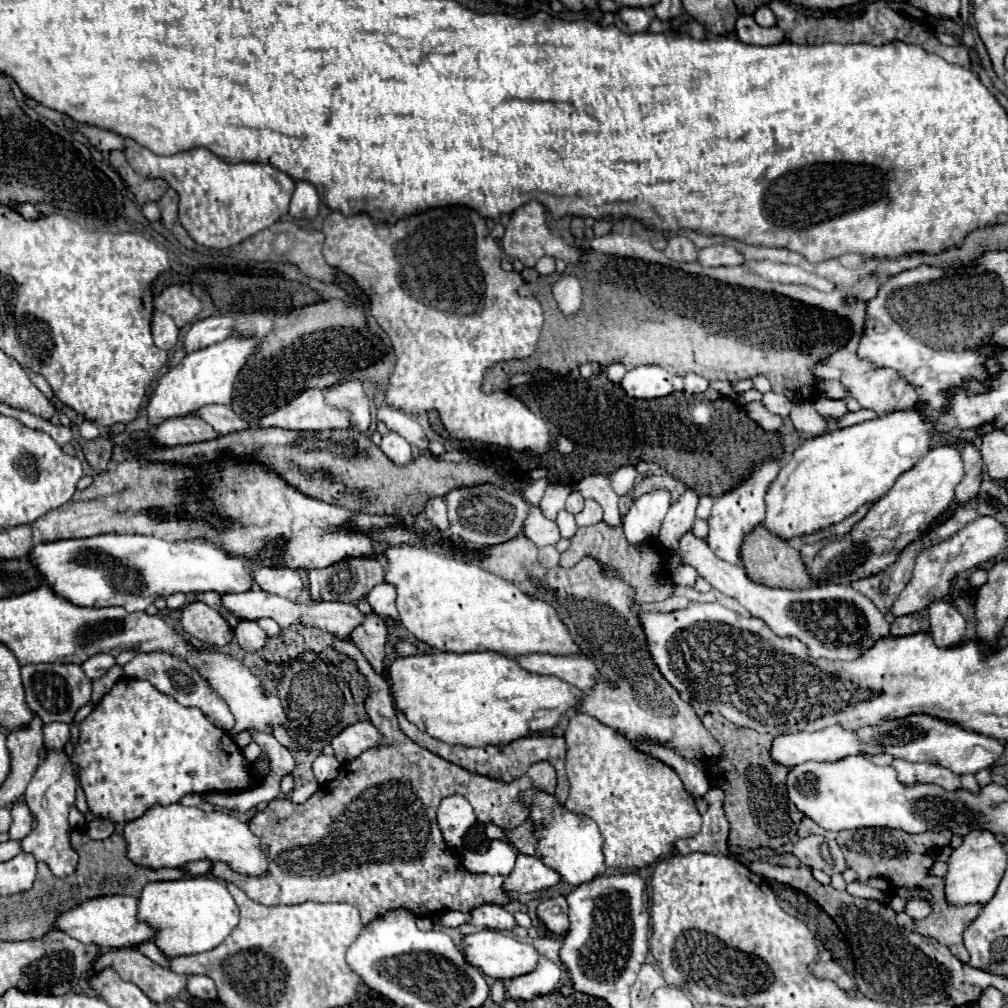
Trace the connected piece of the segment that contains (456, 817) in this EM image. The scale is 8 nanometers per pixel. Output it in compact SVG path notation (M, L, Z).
M448 796L438 806L438 824L446 844L454 850L462 850L462 836L476 822L474 810L464 796Z

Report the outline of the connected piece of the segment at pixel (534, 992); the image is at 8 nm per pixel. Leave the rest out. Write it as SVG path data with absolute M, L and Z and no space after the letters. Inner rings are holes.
M542 956L536 968L524 976L518 976L508 986L508 994L516 1000L532 1000L544 994L554 992L562 978L562 970L548 956Z

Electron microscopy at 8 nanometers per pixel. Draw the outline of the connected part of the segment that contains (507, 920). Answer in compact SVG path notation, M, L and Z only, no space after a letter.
M482 904L478 908L470 910L472 920L470 924L478 928L492 928L492 930L514 930L518 926L516 918L498 904Z

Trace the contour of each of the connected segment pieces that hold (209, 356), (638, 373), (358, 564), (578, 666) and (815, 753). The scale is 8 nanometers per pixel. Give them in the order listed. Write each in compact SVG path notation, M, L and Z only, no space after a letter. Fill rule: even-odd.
M234 334L232 338L226 338L224 342L212 344L204 350L190 352L180 364L168 368L168 372L158 380L158 386L154 388L146 406L148 424L156 428L164 420L190 416L210 404L230 404L234 380L240 368L246 364L248 356L252 356L258 350L258 346L260 346L260 340L240 338Z
M638 366L626 372L624 380L620 382L628 396L632 398L662 398L674 392L672 376L660 366Z
M360 556L360 558L344 558L328 568L310 570L310 594L316 600L338 600L338 602L354 602L364 598L376 584L384 580L384 556Z
M526 654L514 658L526 672L556 676L578 690L590 690L596 684L596 668L590 660L580 656L554 656L554 654Z
M830 726L820 732L786 734L772 740L772 760L782 766L798 766L802 762L836 762L848 754L858 754L860 742L854 732L840 726Z

